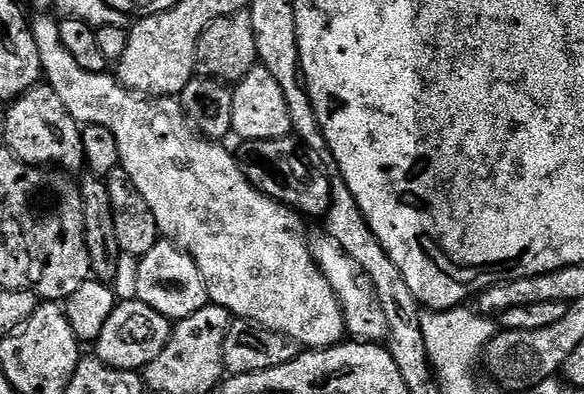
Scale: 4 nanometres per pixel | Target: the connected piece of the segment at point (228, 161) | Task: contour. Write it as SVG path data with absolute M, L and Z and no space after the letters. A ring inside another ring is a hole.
M38 16L32 22L45 81L79 124L103 126L116 136L120 169L128 172L130 184L144 196L148 208L152 208L159 235L178 243L194 257L200 276L204 276L210 302L224 307L235 319L288 336L302 348L336 346L343 341L348 331L342 305L338 303L336 292L332 292L332 284L328 284L314 263L311 243L302 235L303 219L290 207L256 190L238 167L237 157L222 147L225 145L198 133L177 97L143 96L123 86L113 73L84 72L84 68L72 60L68 48L62 46L58 22L46 17L50 16Z

